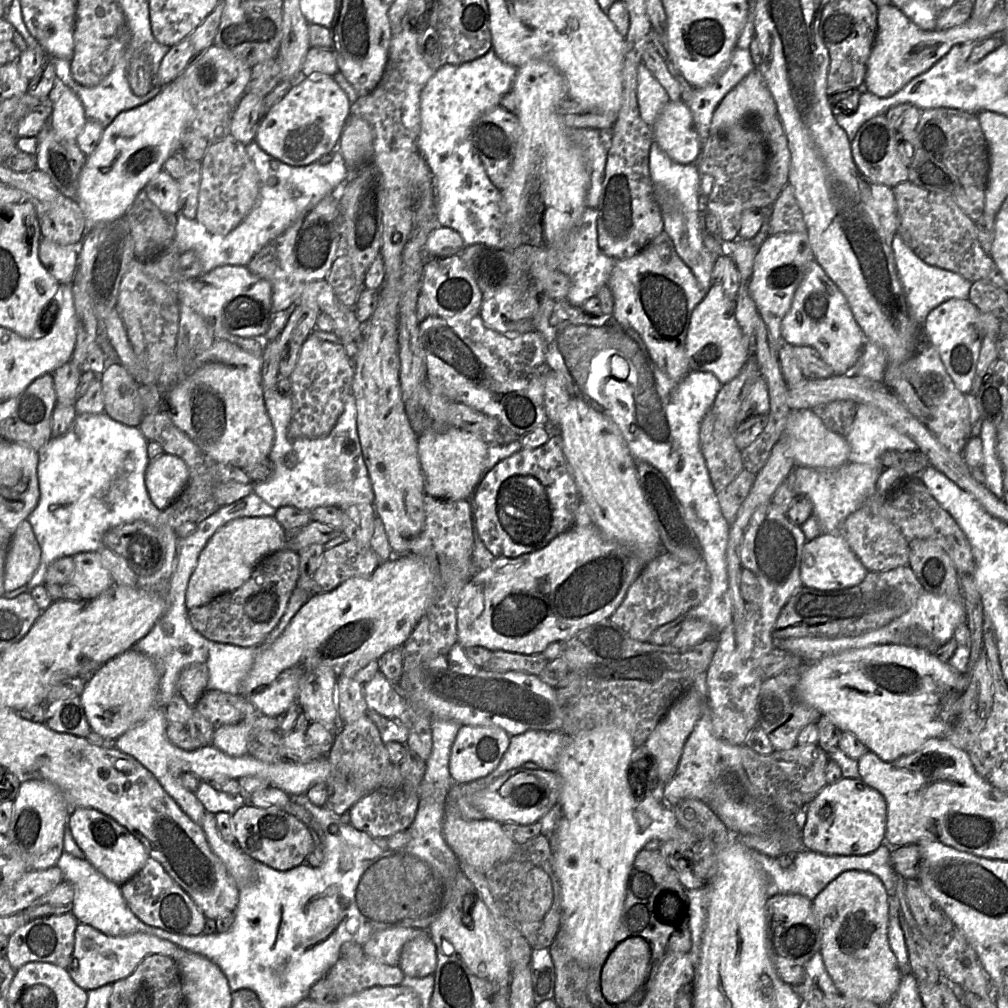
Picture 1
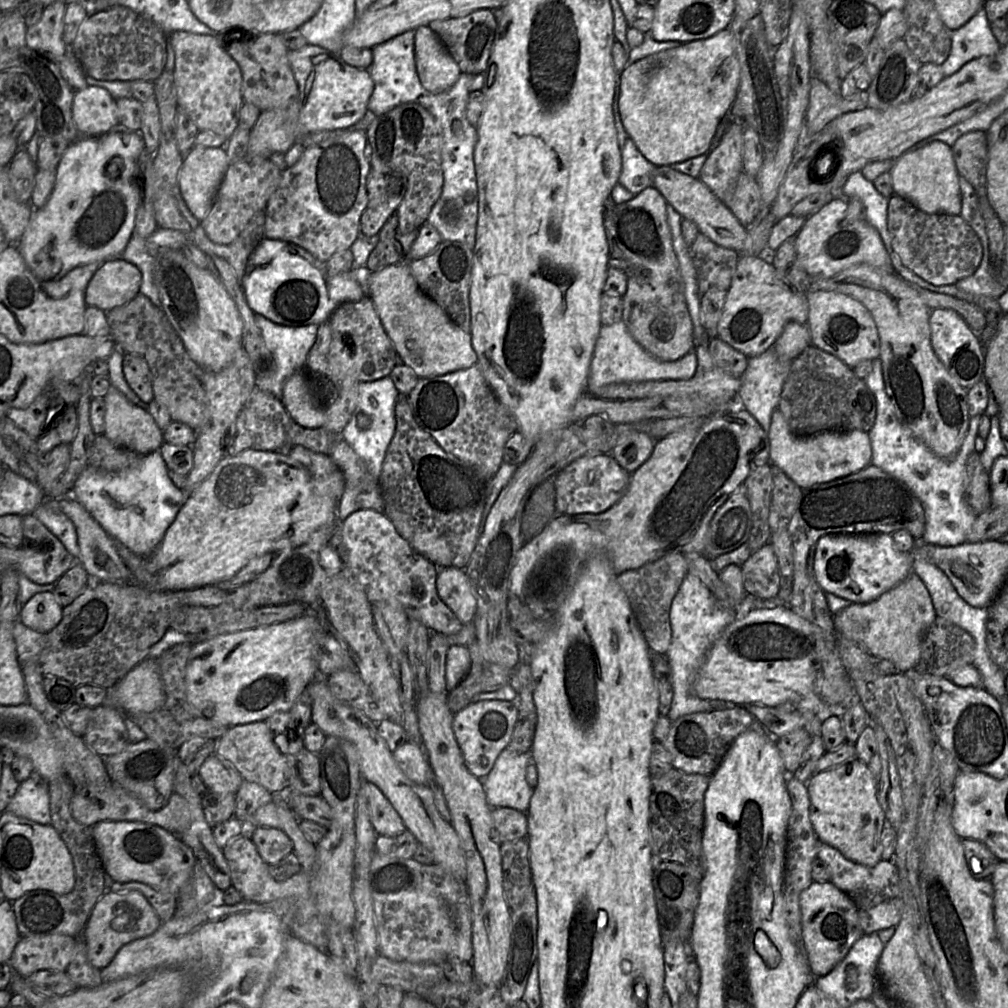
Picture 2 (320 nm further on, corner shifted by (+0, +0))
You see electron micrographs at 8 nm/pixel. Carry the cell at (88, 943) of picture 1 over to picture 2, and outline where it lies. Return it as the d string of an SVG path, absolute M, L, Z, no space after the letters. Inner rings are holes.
M107 891L94 906L81 934L86 944L87 957L94 967L102 970L110 965L124 945L152 935L161 924L161 919L139 891Z

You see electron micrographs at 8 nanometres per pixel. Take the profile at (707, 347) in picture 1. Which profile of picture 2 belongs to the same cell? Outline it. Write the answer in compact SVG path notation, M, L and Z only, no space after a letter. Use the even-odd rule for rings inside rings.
M741 256L726 295L717 337L752 358L772 347L788 323L808 326L808 315L807 296L785 284L771 263L756 256Z

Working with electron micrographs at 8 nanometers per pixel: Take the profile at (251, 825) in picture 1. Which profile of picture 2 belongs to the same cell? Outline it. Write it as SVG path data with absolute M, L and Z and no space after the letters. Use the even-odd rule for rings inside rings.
M258 825L251 834L259 855L269 865L277 864L293 851L293 842L281 829Z

